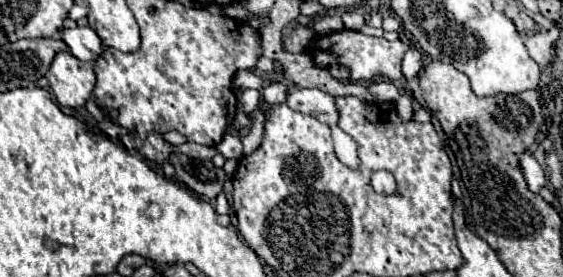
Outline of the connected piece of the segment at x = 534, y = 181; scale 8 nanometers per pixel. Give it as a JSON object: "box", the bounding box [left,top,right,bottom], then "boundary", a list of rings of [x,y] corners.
{"box":[520,152,546,192],"boundary":[[[524,152],[524,154],[520,156],[520,168],[522,168],[522,174],[524,174],[524,178],[526,178],[528,190],[538,192],[538,190],[546,184],[544,170],[542,170],[542,166],[534,160],[534,156],[532,156],[530,152]]]}

